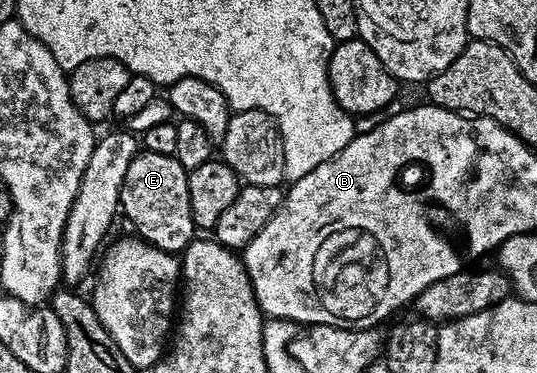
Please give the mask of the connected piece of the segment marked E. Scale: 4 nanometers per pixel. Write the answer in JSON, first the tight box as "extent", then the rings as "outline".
{"extent":[120,151,195,253],"outline":[[[139,151],[123,180],[120,211],[133,223],[137,231],[134,233],[161,252],[184,253],[185,247],[195,238],[189,197],[189,172],[176,156]]]}

